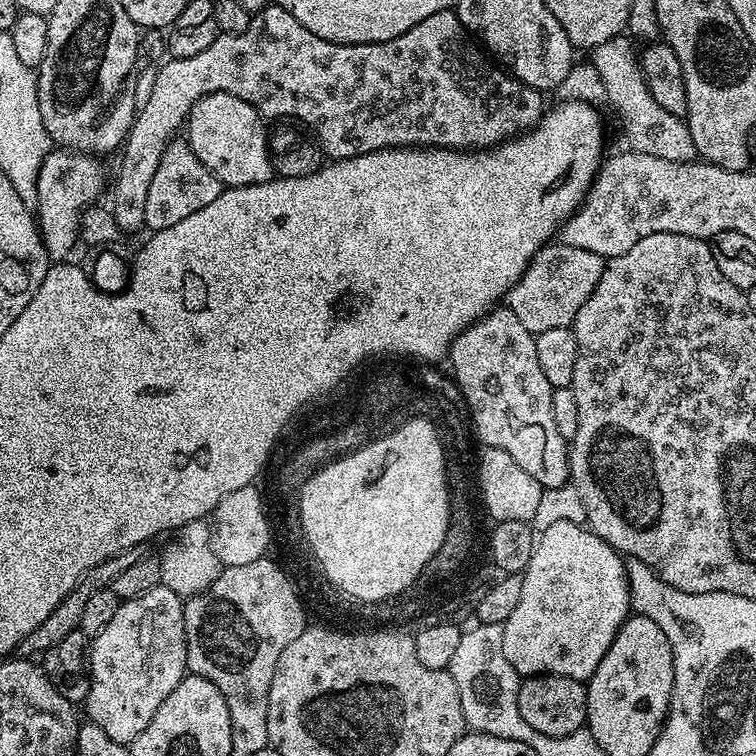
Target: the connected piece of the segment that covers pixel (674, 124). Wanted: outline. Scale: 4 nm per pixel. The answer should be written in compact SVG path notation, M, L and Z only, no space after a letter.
M621 34L602 42L591 49L590 62L598 70L605 86L605 99L618 110L622 120L627 147L636 153L651 154L656 158L669 159L670 162L682 162L697 159L694 138L690 135L687 121L670 111L663 109L655 101L640 68L637 49L633 39Z

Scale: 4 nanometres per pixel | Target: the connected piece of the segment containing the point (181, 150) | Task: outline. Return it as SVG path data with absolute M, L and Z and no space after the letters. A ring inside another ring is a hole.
M174 138L166 146L162 160L158 162L158 170L154 170L154 178L150 182L150 194L146 194L144 228L157 232L166 230L166 226L178 226L178 222L202 210L202 206L210 206L220 191L220 180L214 178L214 174L210 174L202 162L198 162L198 154L194 154L187 139Z

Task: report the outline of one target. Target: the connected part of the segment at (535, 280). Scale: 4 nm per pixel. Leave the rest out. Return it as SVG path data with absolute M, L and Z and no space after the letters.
M559 242L549 243L540 249L532 260L528 263L528 269L518 278L518 282L510 289L506 297L506 306L518 317L518 322L526 326L526 330L538 333L542 330L558 330L569 327L582 310L582 302L594 294L594 286L604 273L605 257L594 254L590 250L580 250L578 246L566 246Z

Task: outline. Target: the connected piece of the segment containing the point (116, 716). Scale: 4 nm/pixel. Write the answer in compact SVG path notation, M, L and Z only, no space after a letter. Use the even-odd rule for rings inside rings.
M166 587L151 588L133 600L125 600L118 606L114 619L94 637L90 644L92 661L92 681L90 694L84 700L83 711L88 711L87 719L96 724L106 738L128 746L146 726L150 718L158 711L158 706L166 702L174 686L189 675L186 662L186 626L184 625L184 600Z

